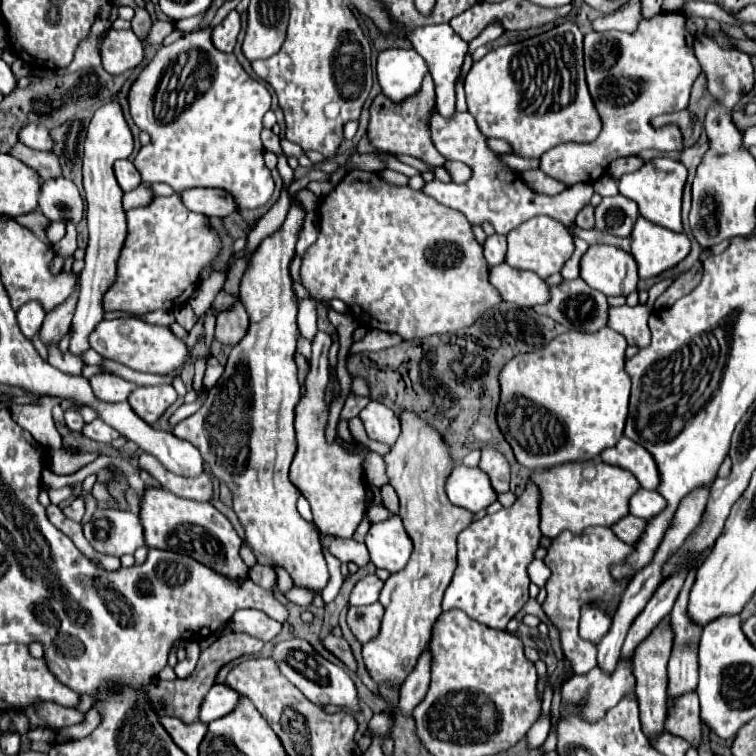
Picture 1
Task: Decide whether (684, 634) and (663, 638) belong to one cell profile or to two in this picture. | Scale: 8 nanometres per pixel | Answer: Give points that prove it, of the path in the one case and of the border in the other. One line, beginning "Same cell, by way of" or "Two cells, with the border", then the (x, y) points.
Two cells, with the border (669, 615), (670, 620), (672, 621), (672, 628), (674, 633), (671, 656), (668, 662), (667, 697), (670, 702)

